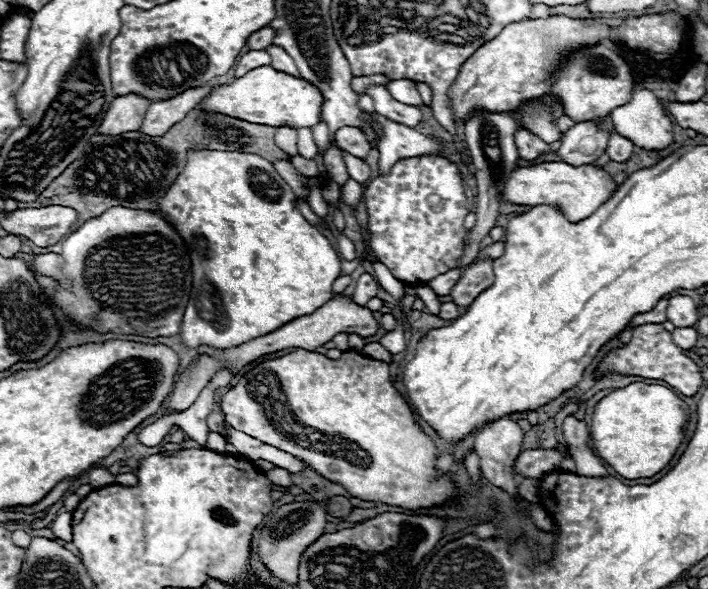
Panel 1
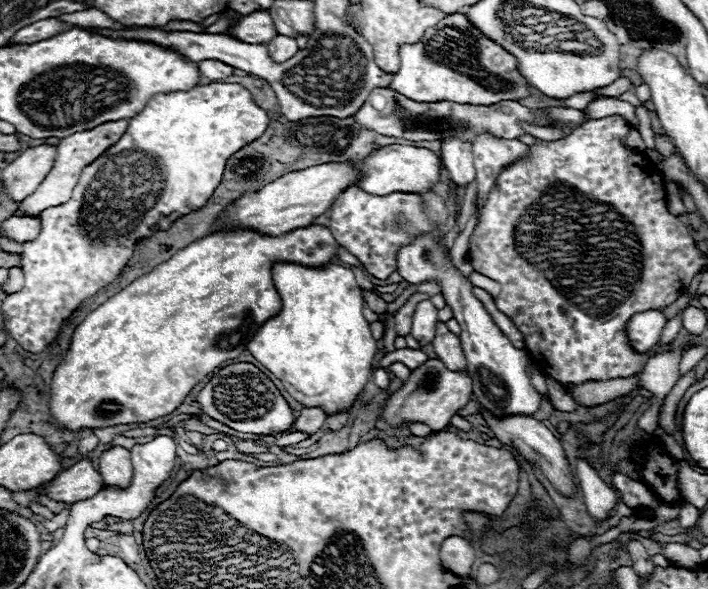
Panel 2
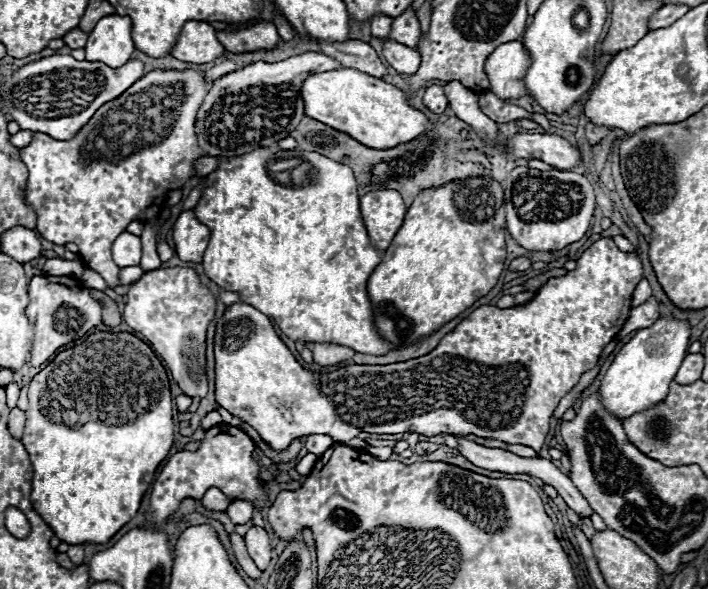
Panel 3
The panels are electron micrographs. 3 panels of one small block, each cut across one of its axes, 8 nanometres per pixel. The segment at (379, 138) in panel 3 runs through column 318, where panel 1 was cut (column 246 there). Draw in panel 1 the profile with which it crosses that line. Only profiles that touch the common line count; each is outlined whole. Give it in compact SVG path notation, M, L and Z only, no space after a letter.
M260 66L248 74L232 80L224 86L210 88L208 96L200 102L204 112L220 112L238 120L266 126L290 126L290 128L310 128L320 122L322 94L316 86L302 78L288 76L274 70L272 66Z

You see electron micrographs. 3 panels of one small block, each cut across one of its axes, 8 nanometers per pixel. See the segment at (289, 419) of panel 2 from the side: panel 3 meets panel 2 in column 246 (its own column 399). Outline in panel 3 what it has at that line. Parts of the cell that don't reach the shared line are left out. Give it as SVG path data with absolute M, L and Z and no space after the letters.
M602 238L598 242L594 242L580 258L578 258L578 268L574 272L568 272L562 278L552 278L546 282L546 286L542 286L538 290L538 294L526 304L526 306L514 306L514 308L498 308L498 306L480 306L476 308L470 316L466 316L450 334L446 334L442 338L442 342L436 346L436 350L432 350L430 354L422 356L422 358L414 358L408 362L398 362L398 364L386 364L386 366L344 366L338 368L330 374L320 374L320 372L312 372L306 370L290 352L290 348L282 342L282 338L276 334L272 322L268 316L264 316L262 312L258 312L256 308L248 306L248 304L232 304L228 306L226 314L218 320L216 324L216 334L214 334L214 350L216 350L216 402L226 408L230 414L238 416L240 422L252 426L260 438L274 450L274 452L284 452L290 442L294 438L300 436L312 436L312 434L326 434L330 436L334 442L348 442L350 438L358 436L360 432L368 432L368 434L404 434L404 432L416 432L416 434L424 434L424 436L438 436L438 434L474 434L480 438L492 438L492 440L502 440L506 444L522 444L522 446L530 446L536 452L542 450L542 444L546 440L548 434L548 422L560 402L560 398L564 394L568 394L580 380L580 376L584 372L588 372L590 368L596 366L602 348L614 340L614 336L622 330L624 322L628 320L630 314L630 300L632 300L632 292L636 288L636 284L640 282L640 278L644 276L642 272L642 264L640 258L636 254L626 254L620 252L618 246L614 244L612 238Z

